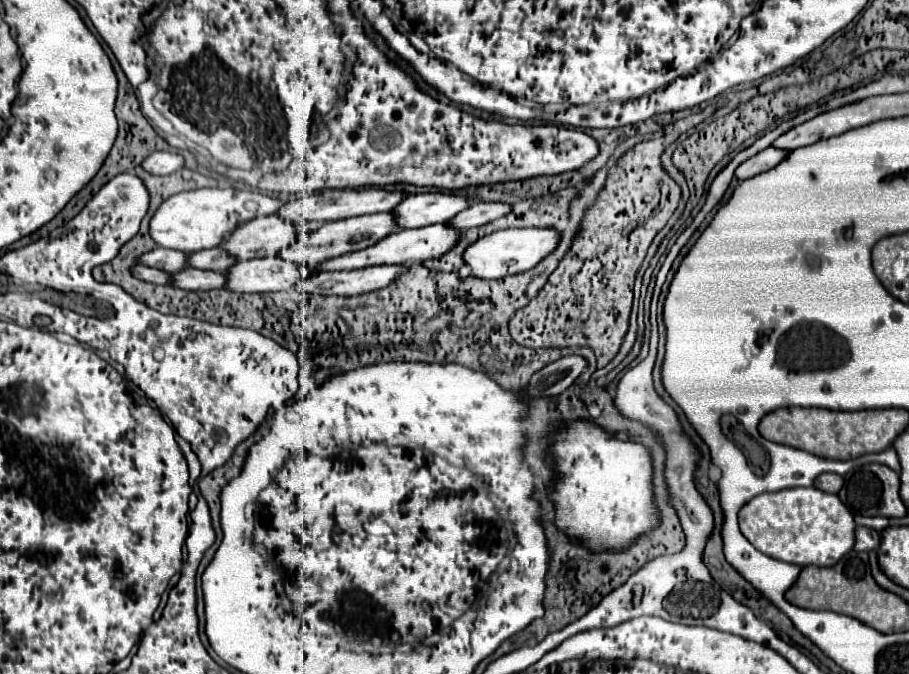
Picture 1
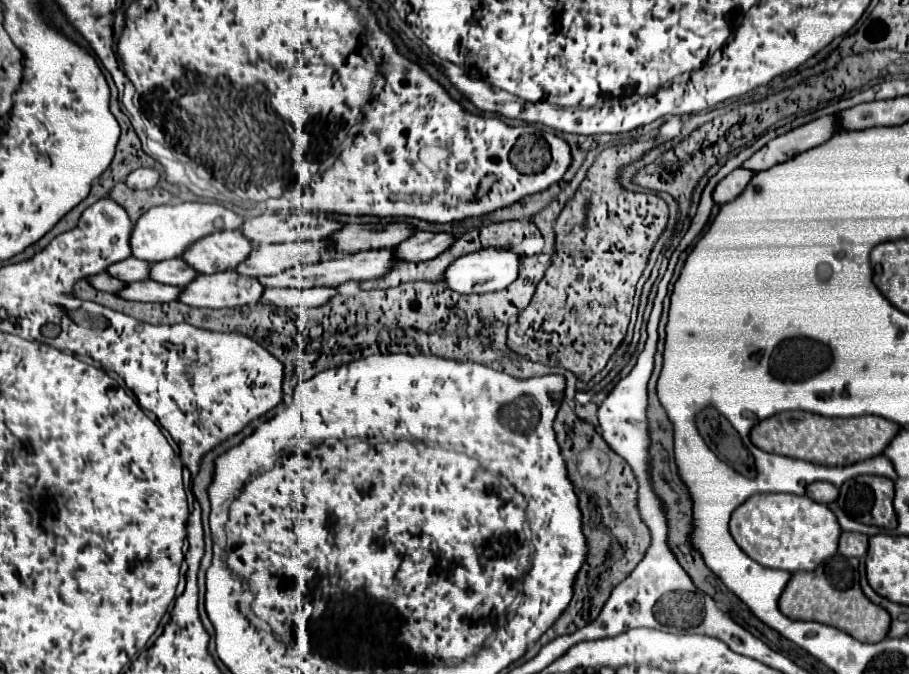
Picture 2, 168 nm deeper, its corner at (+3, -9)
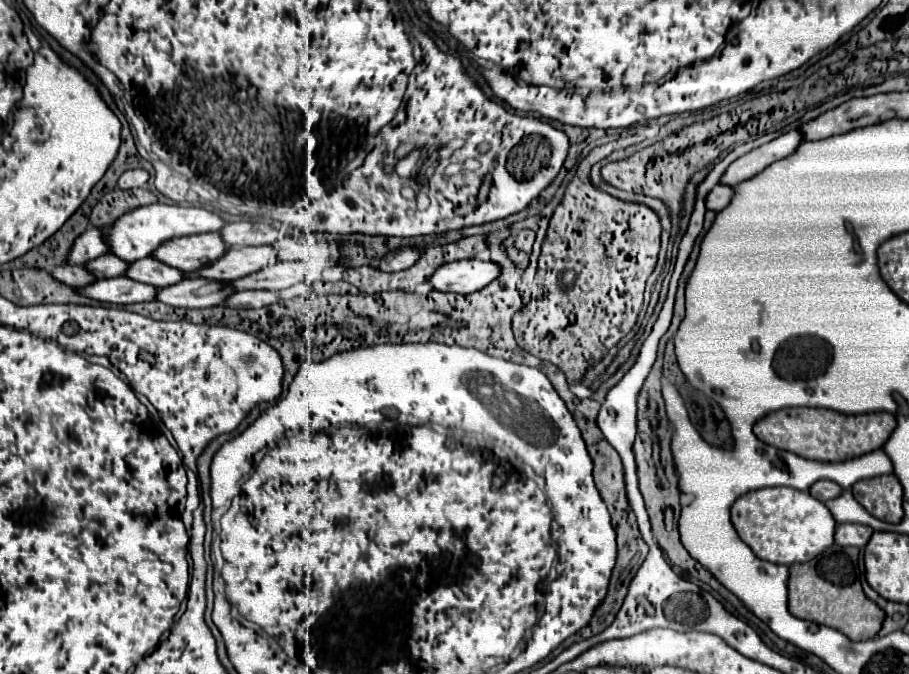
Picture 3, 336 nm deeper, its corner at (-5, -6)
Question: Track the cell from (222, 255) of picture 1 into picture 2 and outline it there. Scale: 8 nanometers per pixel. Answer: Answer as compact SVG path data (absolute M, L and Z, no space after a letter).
M178 258L154 262L152 270L150 270L150 280L160 282L160 284L170 284L170 286L186 286L196 276L198 276L198 272L188 268L186 262L182 262Z

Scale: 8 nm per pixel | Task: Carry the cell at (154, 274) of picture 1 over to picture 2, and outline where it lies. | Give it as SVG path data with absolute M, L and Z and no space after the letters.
M102 272L102 274L94 274L94 276L86 278L86 280L88 280L88 284L90 284L92 288L102 290L102 292L118 292L118 290L124 288L124 282L120 282L120 280L112 278L112 276L108 276L106 272Z

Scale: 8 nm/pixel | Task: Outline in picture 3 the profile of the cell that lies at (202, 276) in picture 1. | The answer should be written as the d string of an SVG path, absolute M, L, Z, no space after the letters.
M114 277L114 279L98 279L96 283L82 287L78 291L84 291L90 299L96 301L106 301L106 303L118 303L118 305L128 305L128 303L144 303L156 299L158 289L148 283L134 281L130 277Z

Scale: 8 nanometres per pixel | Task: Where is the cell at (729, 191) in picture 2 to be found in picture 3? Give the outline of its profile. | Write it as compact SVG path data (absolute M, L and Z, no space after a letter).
M716 185L706 201L706 207L712 211L722 211L732 201L732 187L730 185Z

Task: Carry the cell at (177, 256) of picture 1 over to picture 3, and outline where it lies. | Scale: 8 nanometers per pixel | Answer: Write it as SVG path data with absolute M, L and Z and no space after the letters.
M108 253L108 255L102 255L98 259L94 259L90 265L86 265L98 279L104 279L104 277L122 277L126 275L130 263L126 263L124 259L118 259L116 255Z

